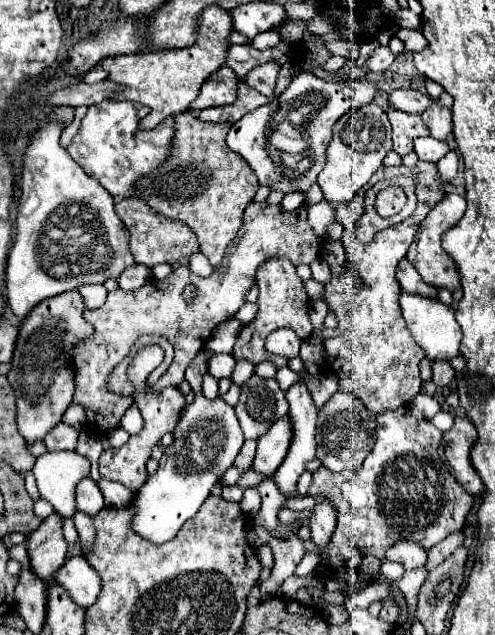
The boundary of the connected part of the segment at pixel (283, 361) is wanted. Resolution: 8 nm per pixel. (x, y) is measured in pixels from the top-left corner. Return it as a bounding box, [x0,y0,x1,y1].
[233,257,313,367]

